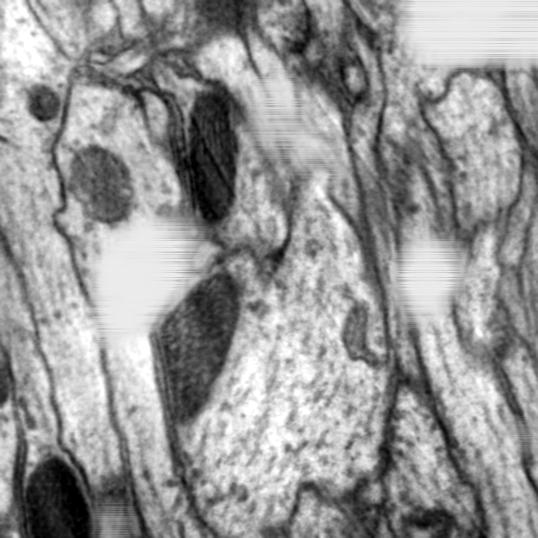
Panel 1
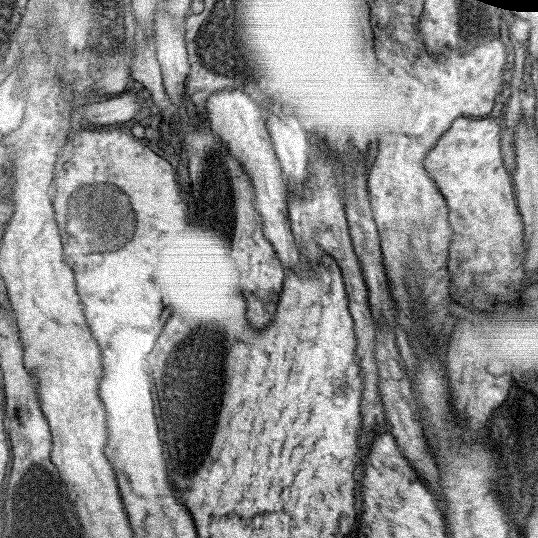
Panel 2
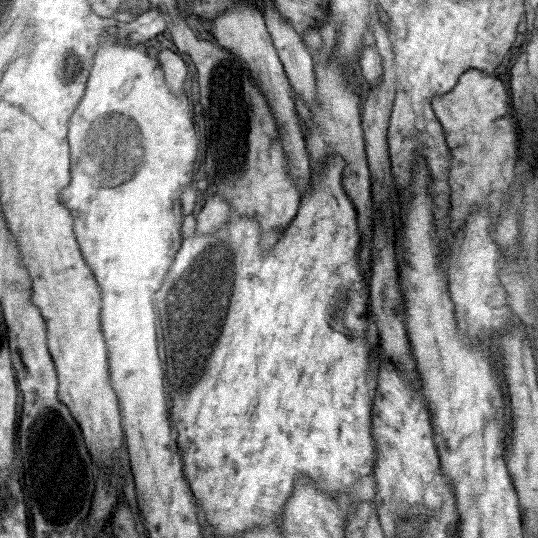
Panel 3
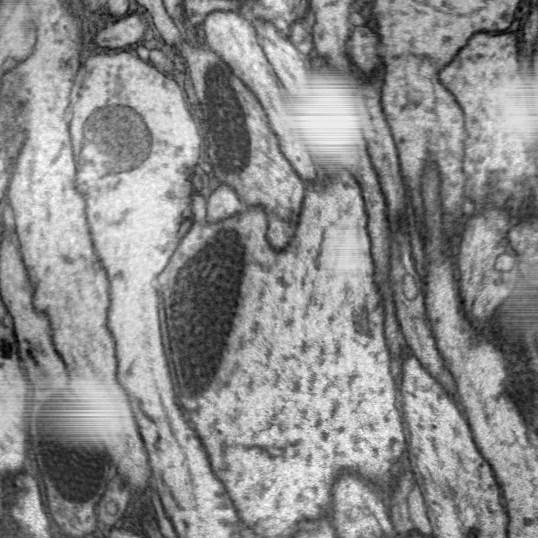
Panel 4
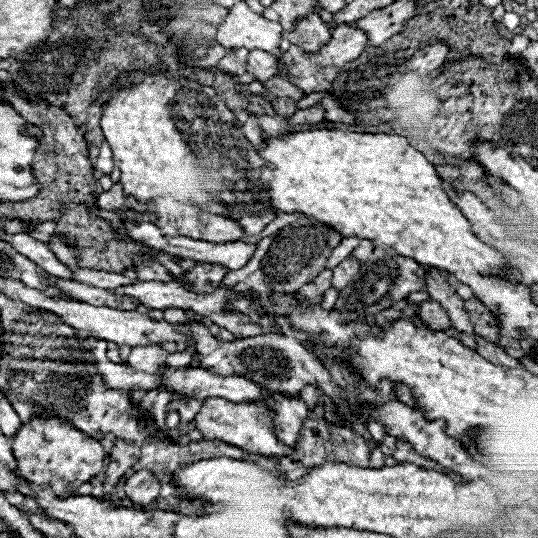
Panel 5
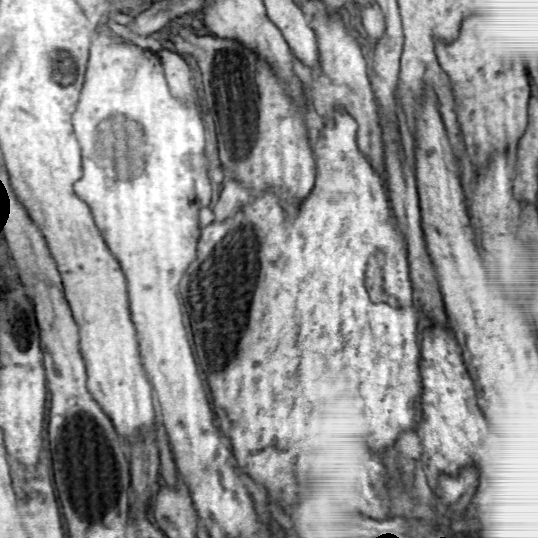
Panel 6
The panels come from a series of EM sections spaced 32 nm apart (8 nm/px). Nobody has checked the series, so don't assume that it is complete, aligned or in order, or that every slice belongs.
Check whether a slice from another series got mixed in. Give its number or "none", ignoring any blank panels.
5

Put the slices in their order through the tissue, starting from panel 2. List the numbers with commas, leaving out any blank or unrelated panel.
2, 4, 3, 1, 6

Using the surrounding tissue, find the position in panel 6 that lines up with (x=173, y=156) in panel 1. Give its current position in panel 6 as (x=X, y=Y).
(x=195, y=106)

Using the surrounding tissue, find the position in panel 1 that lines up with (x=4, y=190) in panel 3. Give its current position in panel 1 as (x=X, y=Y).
(x=1, y=216)

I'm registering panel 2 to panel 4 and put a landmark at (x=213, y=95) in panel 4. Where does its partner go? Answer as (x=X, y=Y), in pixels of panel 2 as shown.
(x=207, y=176)

